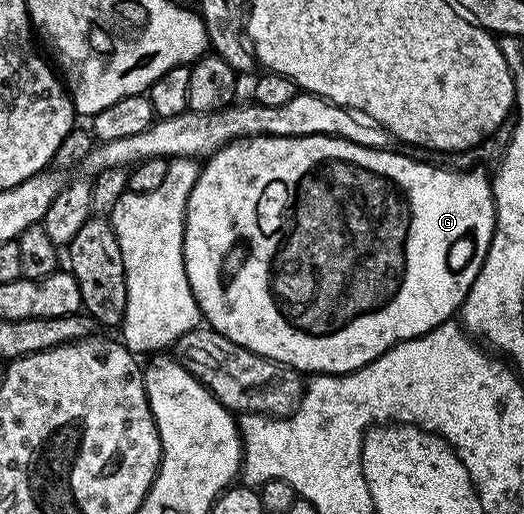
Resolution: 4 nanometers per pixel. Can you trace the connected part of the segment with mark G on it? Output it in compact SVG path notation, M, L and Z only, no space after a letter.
M314 133L308 137L241 137L206 158L189 195L183 232L185 275L202 320L225 335L225 339L271 361L280 361L303 375L352 373L373 363L373 359L389 351L398 341L420 337L452 320L462 310L469 287L473 287L473 279L477 279L477 271L481 271L481 263L485 263L493 239L495 195L492 182L479 173L454 173L451 169L438 169L435 165L414 161L403 153L391 152L390 148L370 149L343 137Z

